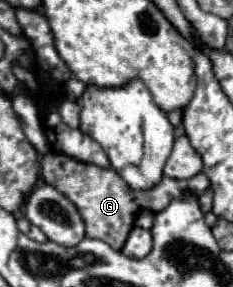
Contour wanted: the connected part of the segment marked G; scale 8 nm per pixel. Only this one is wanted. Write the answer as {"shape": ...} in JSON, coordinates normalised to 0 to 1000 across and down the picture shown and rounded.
{"shape":[[[202,530],[176,551],[176,613],[202,641],[236,648],[330,718],[339,746],[356,753],[365,808],[382,829],[425,829],[502,871],[536,857],[554,808],[579,787],[579,760],[605,732],[691,739],[742,690],[777,683],[785,662],[863,676],[871,662],[897,655],[897,620],[863,599],[811,627],[751,627],[700,613],[648,662],[562,662],[485,585],[425,585],[408,571],[330,564],[262,530]]]}

